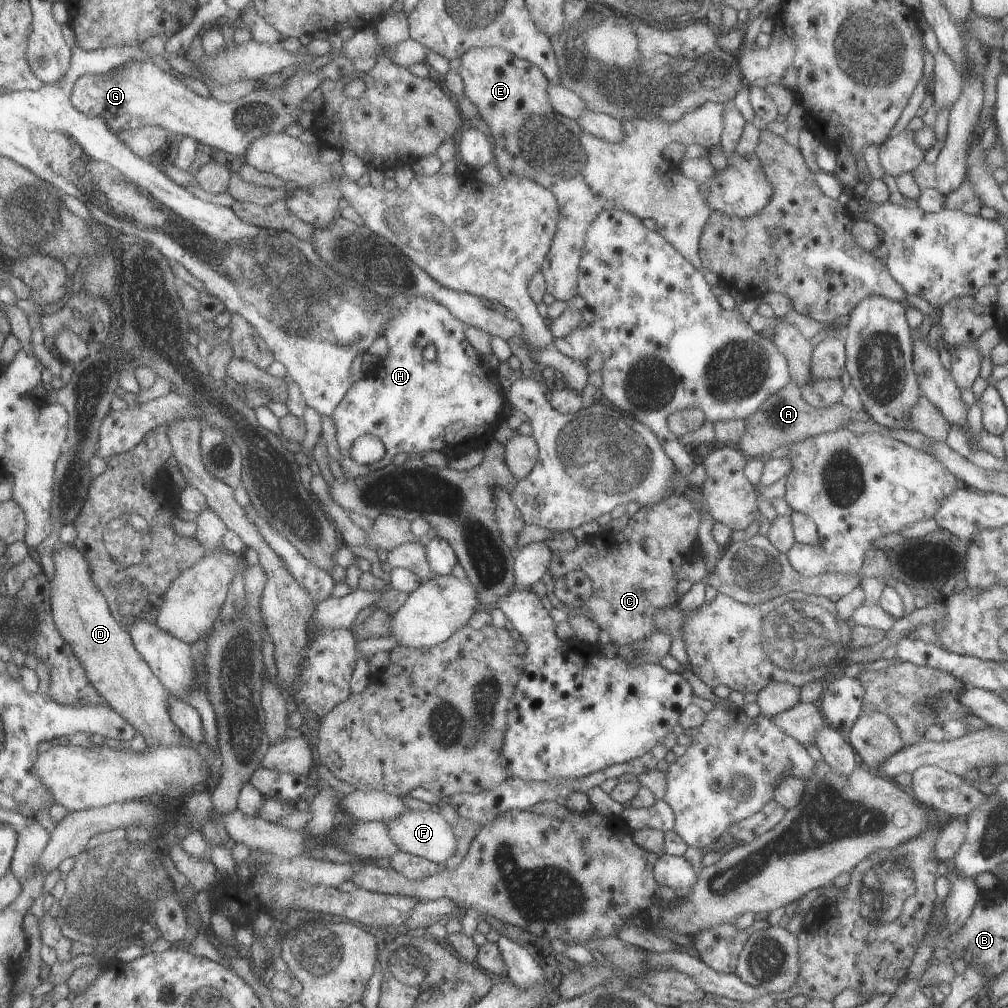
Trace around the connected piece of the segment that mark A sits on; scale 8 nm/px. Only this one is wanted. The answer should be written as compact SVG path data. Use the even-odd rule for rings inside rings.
M788 381L788 384L756 407L752 420L752 423L747 426L748 429L745 430L745 439L740 442L740 447L750 457L764 458L780 446L791 446L797 439L807 439L820 433L835 431L852 421L868 422L872 418L865 410L851 410L841 402L826 408L810 406L802 398L800 385L797 382Z

